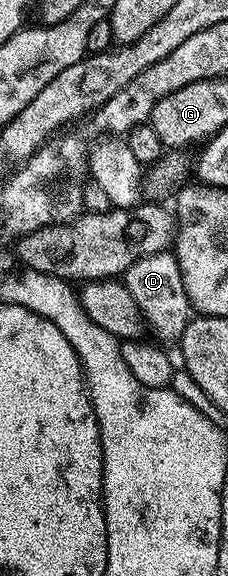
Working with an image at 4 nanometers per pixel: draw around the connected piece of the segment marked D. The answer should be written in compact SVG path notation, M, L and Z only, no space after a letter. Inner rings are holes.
M164 251L137 259L137 263L128 267L121 280L127 286L129 295L137 299L137 307L143 312L144 322L150 328L152 325L165 340L178 342L191 321L193 310L191 300L185 295L185 283L181 279L179 260L175 258L174 252Z

